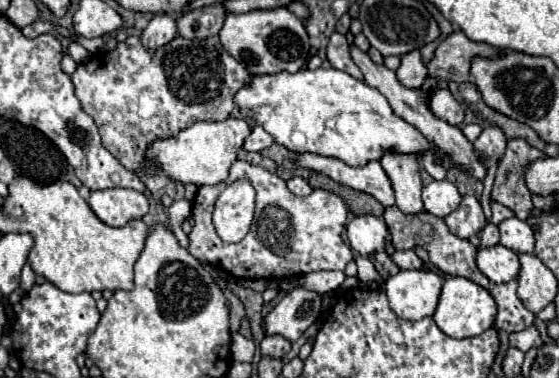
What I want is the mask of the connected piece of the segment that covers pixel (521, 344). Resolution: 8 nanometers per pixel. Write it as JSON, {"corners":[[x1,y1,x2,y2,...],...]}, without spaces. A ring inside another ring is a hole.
{"corners":[[535,326,523,330,523,332,515,332,515,334,509,334,509,346,513,348,519,348,523,352,527,352,529,348,539,348,543,344,541,340,541,334]]}

